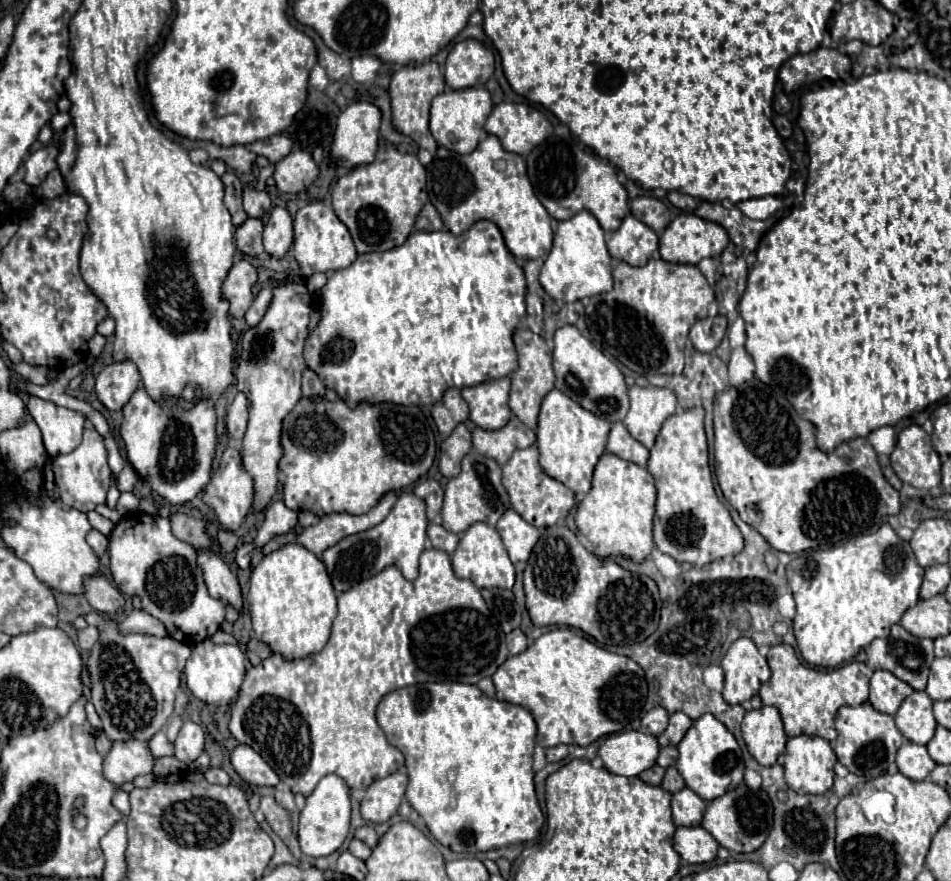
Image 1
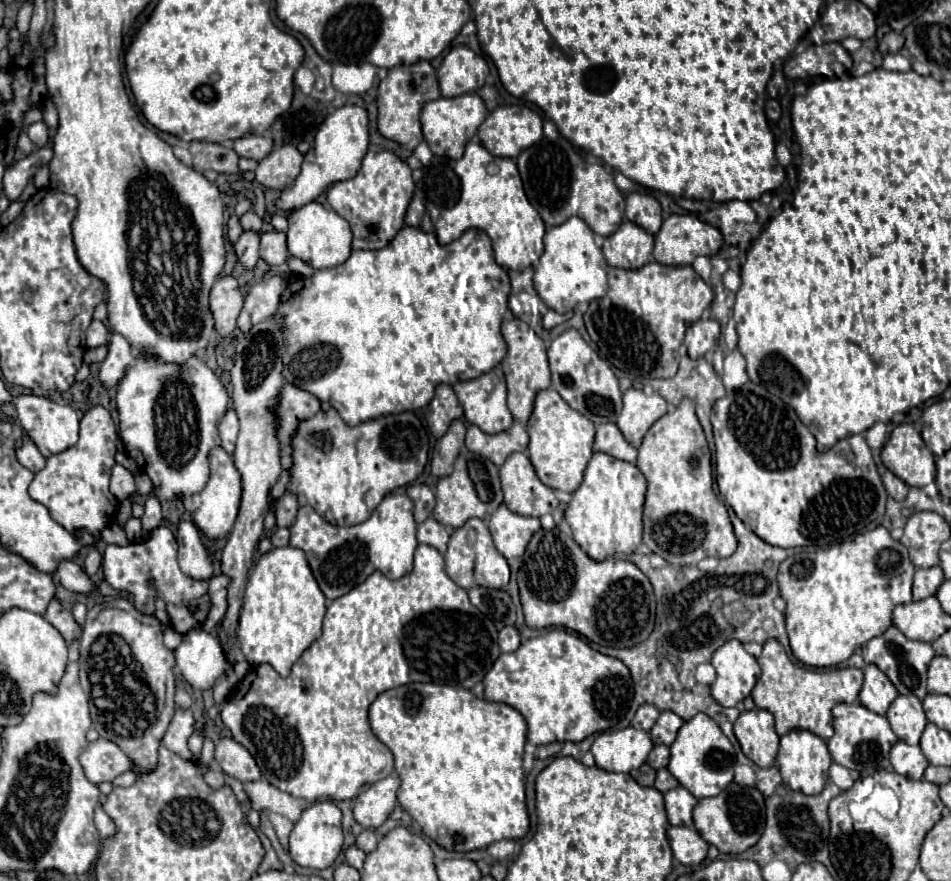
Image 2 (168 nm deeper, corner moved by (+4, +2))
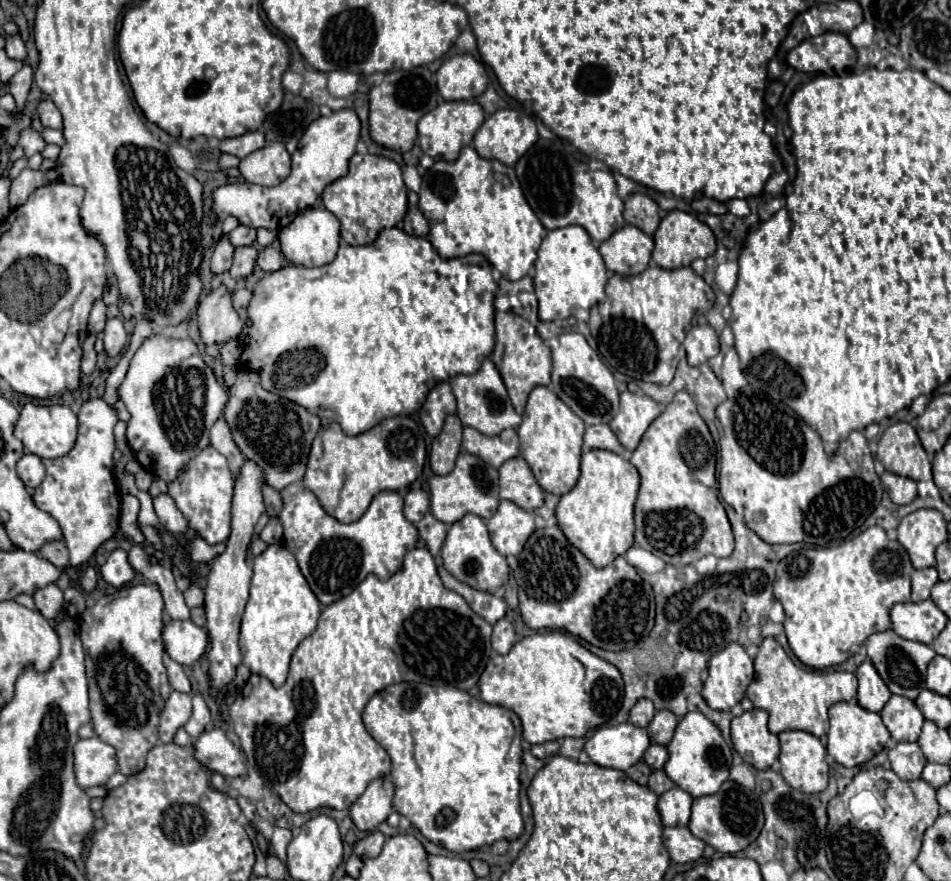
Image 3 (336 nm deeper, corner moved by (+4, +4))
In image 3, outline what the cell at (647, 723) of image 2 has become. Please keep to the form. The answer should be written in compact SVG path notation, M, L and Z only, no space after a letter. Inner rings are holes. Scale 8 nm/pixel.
M640 699L632 709L630 709L630 723L634 723L636 727L646 727L652 717L654 717L656 709L652 707L650 699Z

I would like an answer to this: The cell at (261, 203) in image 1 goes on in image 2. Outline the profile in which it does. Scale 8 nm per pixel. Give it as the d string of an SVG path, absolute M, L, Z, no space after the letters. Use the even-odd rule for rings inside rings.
M252 209L242 215L240 223L242 223L244 229L250 229L250 231L260 231L260 229L262 229L262 217L256 215Z

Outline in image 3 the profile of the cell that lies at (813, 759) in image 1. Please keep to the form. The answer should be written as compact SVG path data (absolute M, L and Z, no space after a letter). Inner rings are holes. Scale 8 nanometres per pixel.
M784 731L780 739L780 763L786 783L804 793L820 793L828 787L826 749L818 737L806 731Z

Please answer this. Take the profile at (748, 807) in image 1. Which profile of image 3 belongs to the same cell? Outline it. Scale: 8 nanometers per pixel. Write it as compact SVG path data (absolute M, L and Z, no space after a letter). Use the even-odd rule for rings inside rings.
M726 781L718 793L698 797L692 803L692 819L688 829L698 839L704 839L710 847L720 853L738 853L746 849L762 831L764 827L764 813L758 795L752 789L746 789L734 781Z

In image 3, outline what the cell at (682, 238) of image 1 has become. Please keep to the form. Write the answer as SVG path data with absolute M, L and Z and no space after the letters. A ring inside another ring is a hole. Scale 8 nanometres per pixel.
M670 211L660 227L654 233L654 251L652 251L652 261L662 267L662 269L678 269L678 267L686 267L690 265L696 257L710 257L716 251L716 239L714 233L710 231L708 225L700 223L694 215L686 213L686 211Z

